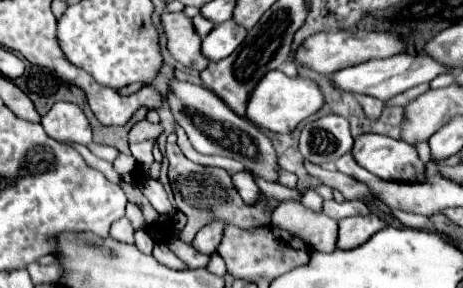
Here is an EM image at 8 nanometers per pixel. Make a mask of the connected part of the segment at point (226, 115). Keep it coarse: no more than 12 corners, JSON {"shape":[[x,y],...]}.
{"shape":[[173,81],[169,105],[199,153],[277,183],[271,139],[213,91]]}

